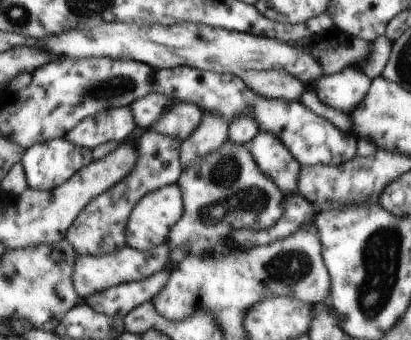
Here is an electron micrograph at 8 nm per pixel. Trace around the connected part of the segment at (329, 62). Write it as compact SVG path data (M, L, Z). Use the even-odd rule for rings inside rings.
M335 26L328 32L292 41L290 46L314 50L320 59L324 75L333 74L351 66L362 66L371 53L372 45L360 37L349 37Z

